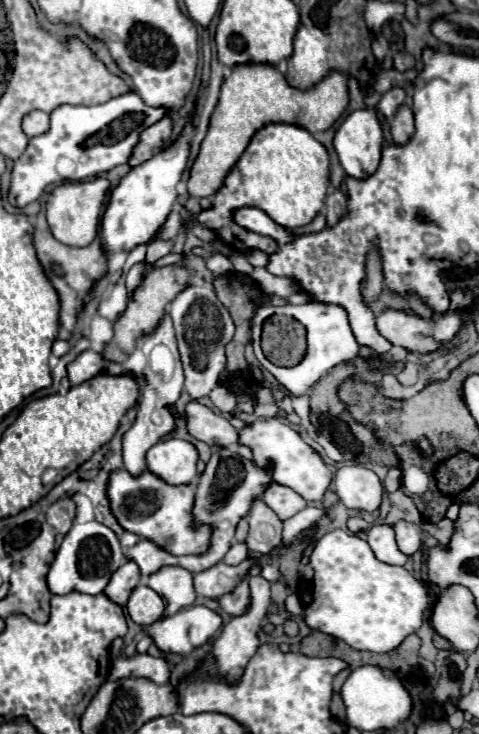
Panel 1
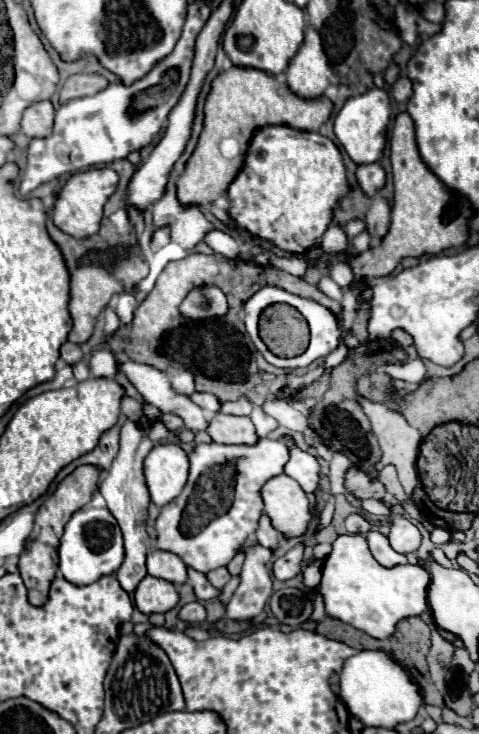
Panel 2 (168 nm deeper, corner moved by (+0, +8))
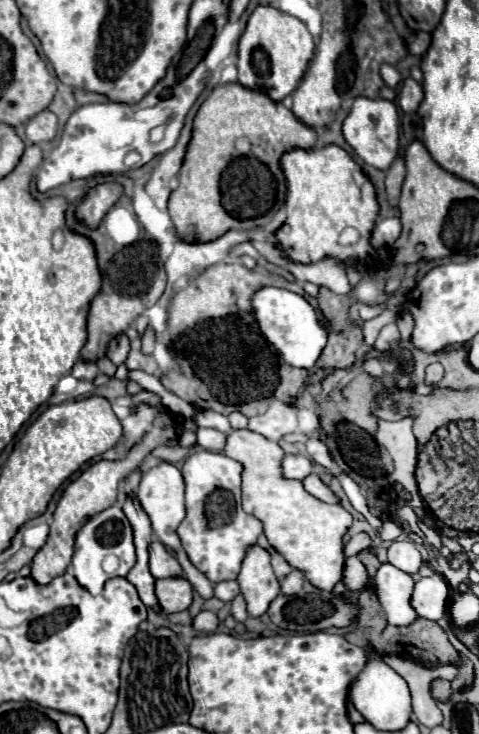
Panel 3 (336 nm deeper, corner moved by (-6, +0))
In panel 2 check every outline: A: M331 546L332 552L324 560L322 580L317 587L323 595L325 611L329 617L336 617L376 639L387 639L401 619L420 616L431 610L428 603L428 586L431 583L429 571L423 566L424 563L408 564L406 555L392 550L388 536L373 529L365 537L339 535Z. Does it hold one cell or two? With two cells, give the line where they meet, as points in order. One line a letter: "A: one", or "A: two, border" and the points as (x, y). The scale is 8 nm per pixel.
A: two, border (365, 537), (369, 552), (380, 565), (390, 567), (407, 564)

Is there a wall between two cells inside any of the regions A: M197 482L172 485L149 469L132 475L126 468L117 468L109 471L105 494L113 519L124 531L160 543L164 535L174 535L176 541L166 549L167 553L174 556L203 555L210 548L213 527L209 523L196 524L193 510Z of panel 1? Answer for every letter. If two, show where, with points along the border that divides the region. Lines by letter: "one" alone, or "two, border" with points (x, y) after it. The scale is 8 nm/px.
A: one

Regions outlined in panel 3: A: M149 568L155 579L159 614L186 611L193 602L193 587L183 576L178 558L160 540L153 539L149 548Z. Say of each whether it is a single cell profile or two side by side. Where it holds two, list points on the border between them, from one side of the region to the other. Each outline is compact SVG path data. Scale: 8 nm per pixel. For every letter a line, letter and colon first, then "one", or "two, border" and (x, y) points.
A: two, border (182, 576), (157, 578), (155, 580)

